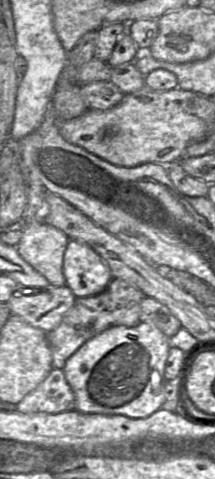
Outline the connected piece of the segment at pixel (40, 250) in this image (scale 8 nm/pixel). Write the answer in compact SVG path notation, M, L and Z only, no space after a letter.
M26 222L16 249L50 285L64 286L63 261L69 240L63 231L51 225Z

